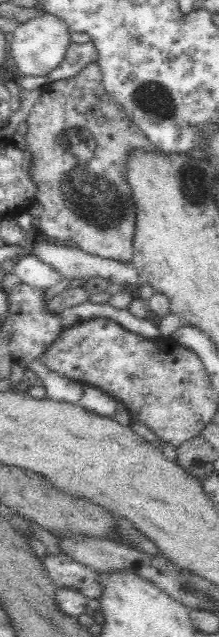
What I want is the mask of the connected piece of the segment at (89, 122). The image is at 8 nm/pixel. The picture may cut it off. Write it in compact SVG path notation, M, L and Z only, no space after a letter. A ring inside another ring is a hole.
M93 62L84 70L81 70L76 76L65 80L53 81L43 88L44 92L35 102L26 121L28 123L28 132L25 134L27 150L31 153L31 179L37 185L35 202L41 203L44 211L35 221L35 231L43 232L49 238L56 238L58 242L72 242L76 244L87 254L95 254L101 258L112 258L117 262L129 262L133 256L133 234L135 234L135 203L131 199L131 185L127 178L127 158L131 158L131 151L141 149L146 152L162 152L157 146L154 146L145 134L137 127L134 122L125 114L123 107L110 97L110 94L104 90L103 73L99 64Z

